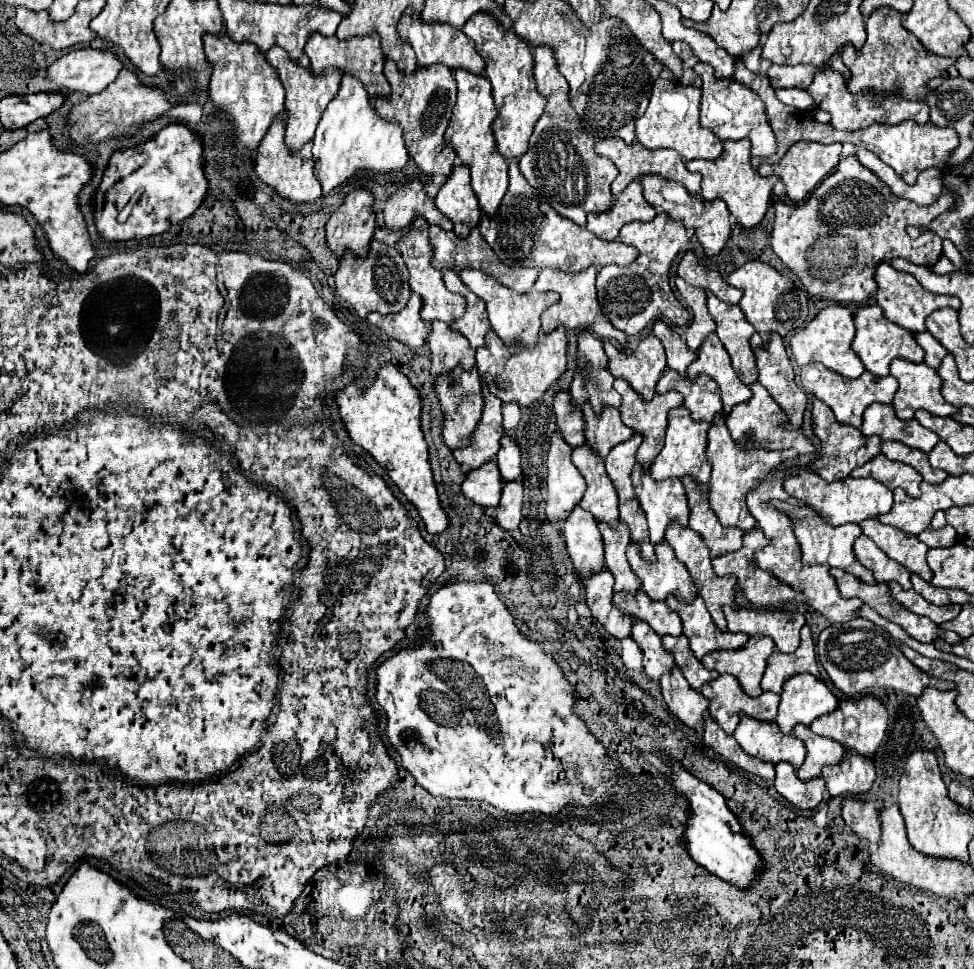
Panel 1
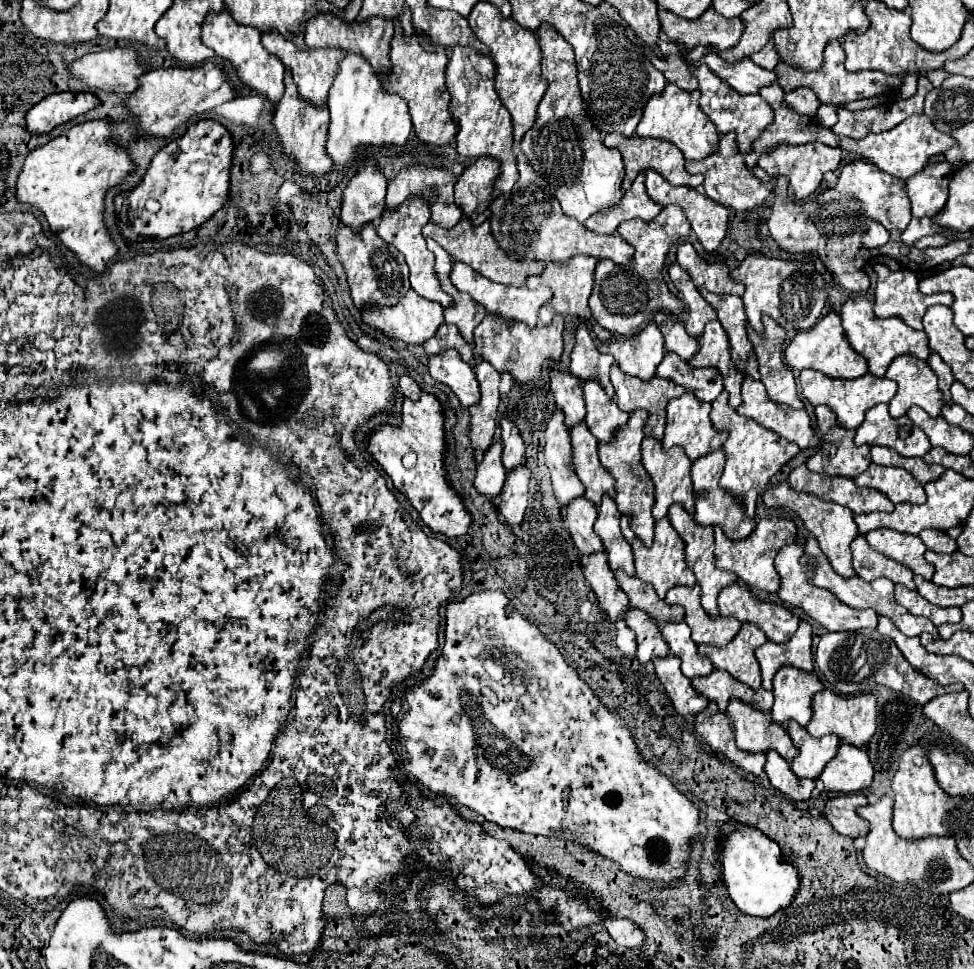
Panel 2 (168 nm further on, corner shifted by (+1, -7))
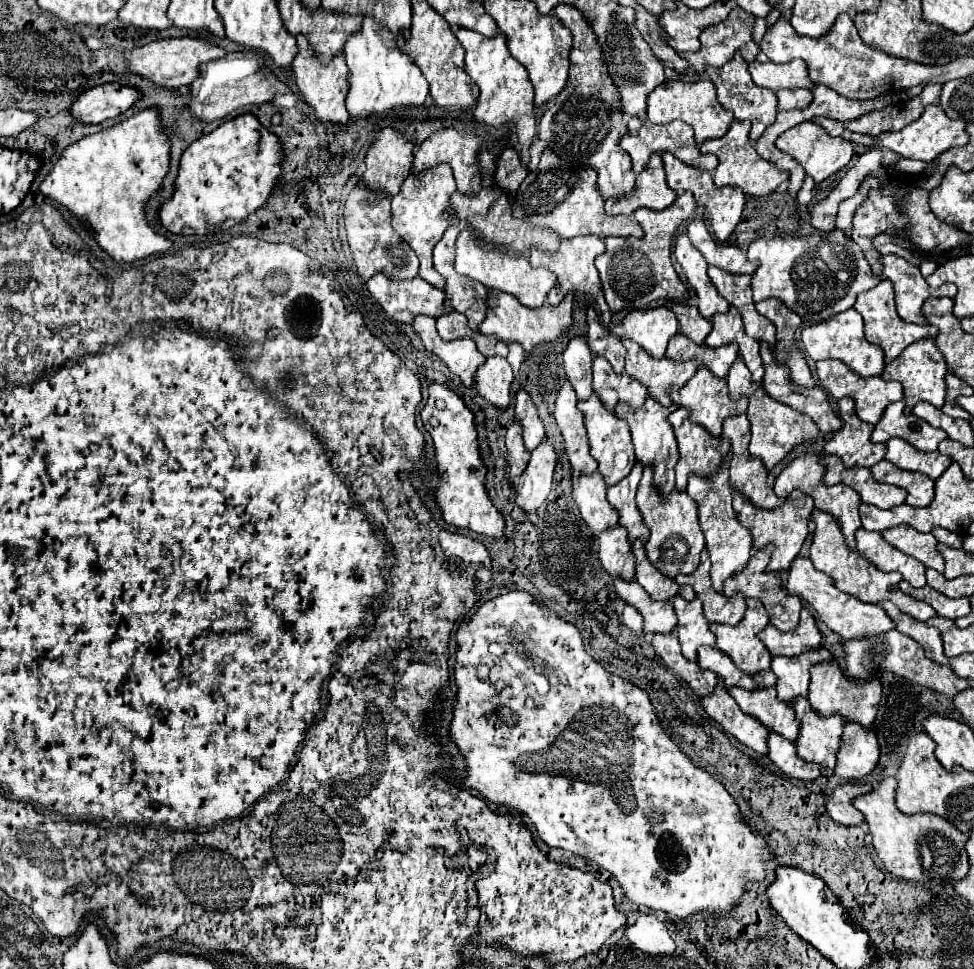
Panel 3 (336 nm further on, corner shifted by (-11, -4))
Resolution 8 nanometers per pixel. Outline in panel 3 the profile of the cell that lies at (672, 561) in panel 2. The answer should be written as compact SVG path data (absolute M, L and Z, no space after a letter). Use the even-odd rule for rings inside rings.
M647 465L643 469L643 477L637 491L637 507L643 515L645 525L651 535L645 545L649 561L667 577L675 577L679 573L693 573L699 563L699 553L705 547L705 539L697 521L697 503L685 491L673 491L665 499L659 489L653 487L653 469Z

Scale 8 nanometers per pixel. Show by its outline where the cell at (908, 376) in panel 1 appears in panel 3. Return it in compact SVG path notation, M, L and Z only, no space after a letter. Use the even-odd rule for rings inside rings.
M921 339L911 343L895 361L885 365L885 371L881 377L885 381L899 381L903 385L903 401L905 401L905 413L909 415L915 403L927 401L935 407L943 407L945 403L945 375L947 375L947 365L943 359L943 353L937 349L935 339Z

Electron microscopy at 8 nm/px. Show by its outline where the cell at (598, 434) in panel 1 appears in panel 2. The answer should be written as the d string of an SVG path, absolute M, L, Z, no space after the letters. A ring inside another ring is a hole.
M597 382L583 384L583 396L587 404L587 416L585 424L589 426L589 432L601 442L611 442L617 434L617 428L625 426L629 420L627 412L621 412L613 400L607 398L603 388Z

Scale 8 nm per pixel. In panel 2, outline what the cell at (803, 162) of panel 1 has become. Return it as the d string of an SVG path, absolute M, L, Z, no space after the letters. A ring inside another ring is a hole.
M809 142L801 146L791 146L791 144L781 144L779 148L773 150L773 154L761 156L759 158L759 168L763 168L769 176L787 176L789 186L793 188L795 200L807 198L823 180L823 174L829 170L837 170L841 162L841 148L829 148L821 142Z

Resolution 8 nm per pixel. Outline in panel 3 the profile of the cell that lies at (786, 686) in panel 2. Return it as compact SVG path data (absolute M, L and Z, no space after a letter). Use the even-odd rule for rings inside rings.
M829 649L805 651L795 657L773 657L771 671L777 675L777 697L791 703L795 697L809 695L809 669L815 663L829 661L833 655Z

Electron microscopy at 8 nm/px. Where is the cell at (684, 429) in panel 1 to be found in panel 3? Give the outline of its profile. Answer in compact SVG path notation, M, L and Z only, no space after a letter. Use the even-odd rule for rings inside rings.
M699 367L697 373L693 375L693 379L689 379L681 391L673 391L671 393L671 401L675 401L677 405L685 405L691 409L691 419L699 425L703 425L711 435L721 435L721 425L723 425L723 419L725 417L731 417L731 415L741 415L747 411L747 397L739 397L737 401L733 401L729 397L729 391L727 391L727 385L725 385L725 377L717 377L713 375L707 367Z

